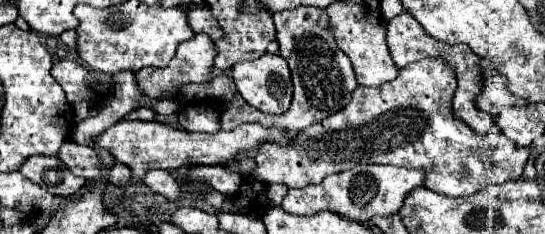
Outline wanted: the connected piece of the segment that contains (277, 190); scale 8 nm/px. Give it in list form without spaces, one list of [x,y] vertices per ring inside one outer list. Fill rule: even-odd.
[[[270,185],[268,187],[268,199],[270,199],[270,205],[280,205],[284,195],[286,195],[288,187],[286,185]]]

